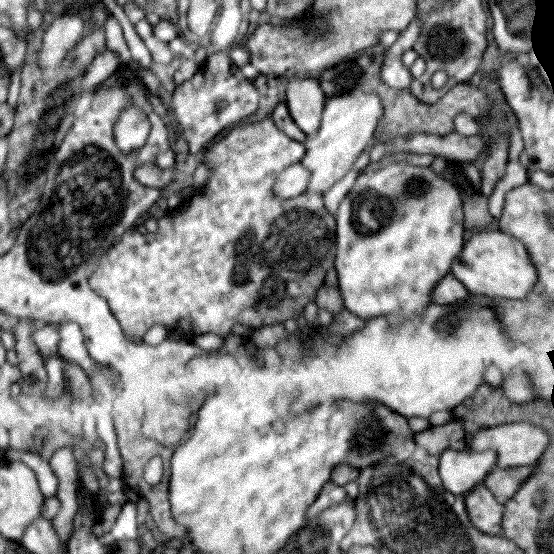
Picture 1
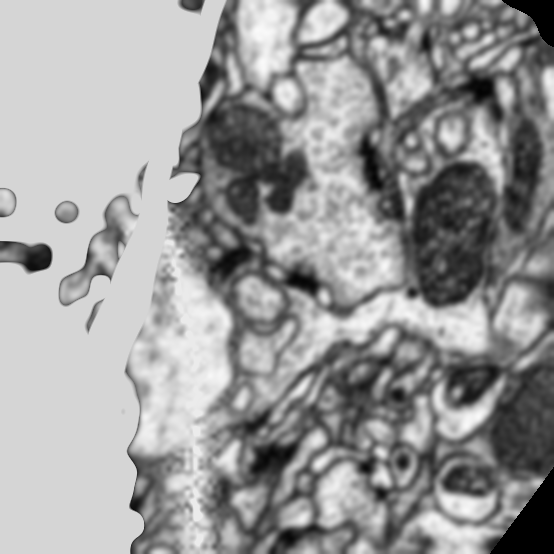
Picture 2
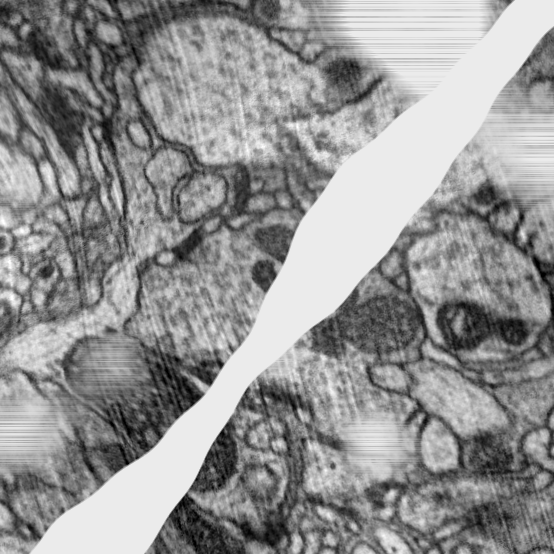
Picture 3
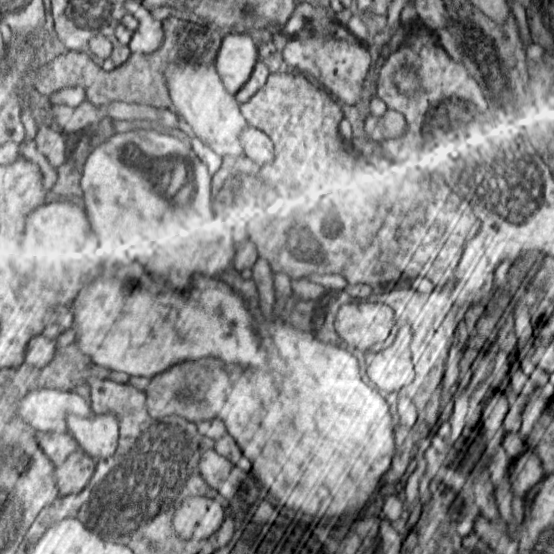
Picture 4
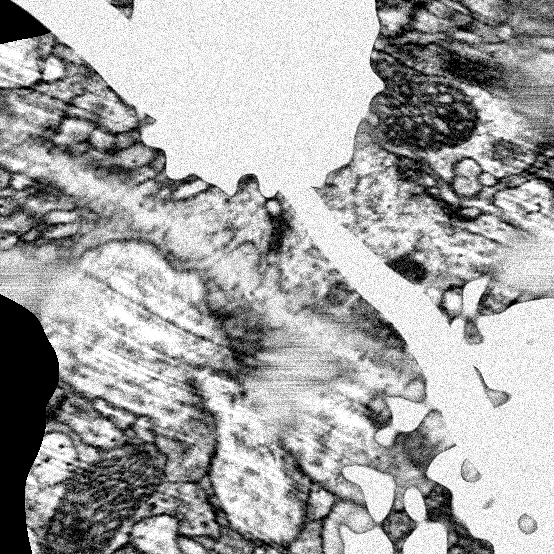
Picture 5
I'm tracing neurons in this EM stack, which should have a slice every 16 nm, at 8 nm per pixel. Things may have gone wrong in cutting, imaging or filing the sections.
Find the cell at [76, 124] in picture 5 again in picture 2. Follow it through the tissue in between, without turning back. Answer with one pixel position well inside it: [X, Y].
[297, 515]

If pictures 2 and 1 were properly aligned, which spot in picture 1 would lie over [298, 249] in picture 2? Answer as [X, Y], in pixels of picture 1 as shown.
[200, 309]

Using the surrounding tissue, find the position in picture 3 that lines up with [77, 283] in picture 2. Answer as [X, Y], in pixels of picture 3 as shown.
[309, 93]

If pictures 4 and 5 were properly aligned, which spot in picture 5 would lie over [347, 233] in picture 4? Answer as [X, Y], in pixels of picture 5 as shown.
[332, 278]

